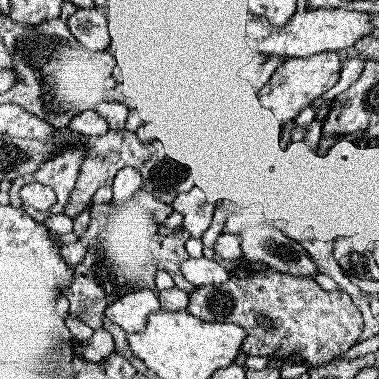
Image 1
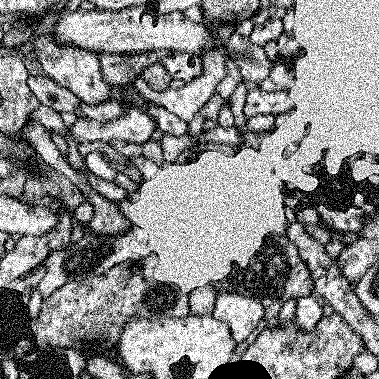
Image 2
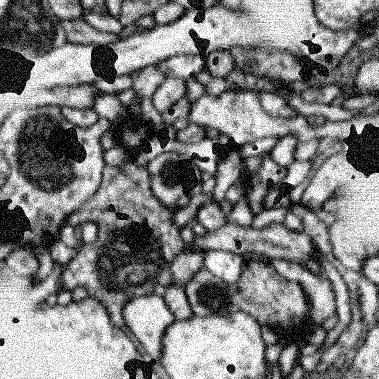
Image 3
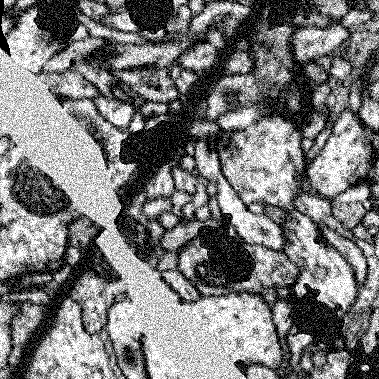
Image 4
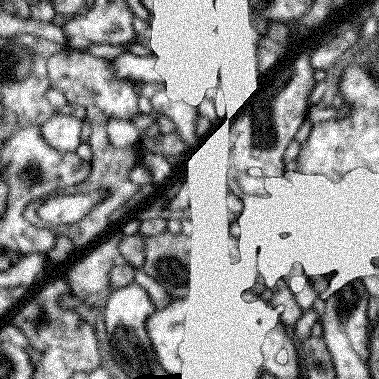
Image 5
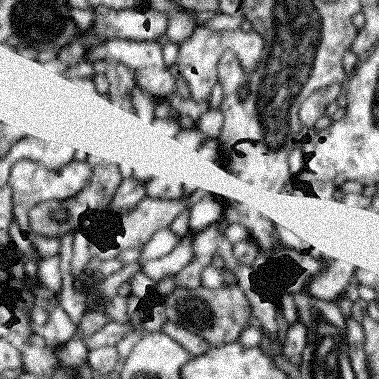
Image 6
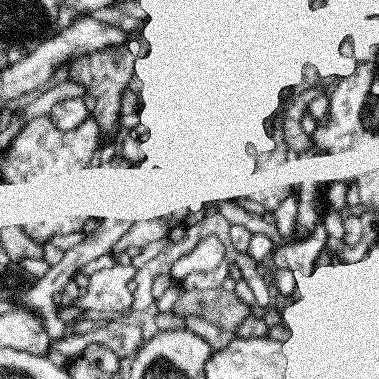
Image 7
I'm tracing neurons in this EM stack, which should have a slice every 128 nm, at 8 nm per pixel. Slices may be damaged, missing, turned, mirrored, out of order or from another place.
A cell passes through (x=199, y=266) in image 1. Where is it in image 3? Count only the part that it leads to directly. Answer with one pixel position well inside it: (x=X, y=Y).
(x=227, y=265)

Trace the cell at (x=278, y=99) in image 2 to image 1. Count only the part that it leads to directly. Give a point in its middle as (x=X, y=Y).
(x=116, y=114)

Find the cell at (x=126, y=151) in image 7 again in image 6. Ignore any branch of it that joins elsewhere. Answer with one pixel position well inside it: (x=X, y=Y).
(x=145, y=104)

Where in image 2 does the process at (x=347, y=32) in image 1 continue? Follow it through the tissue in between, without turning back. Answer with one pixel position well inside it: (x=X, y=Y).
(x=138, y=29)

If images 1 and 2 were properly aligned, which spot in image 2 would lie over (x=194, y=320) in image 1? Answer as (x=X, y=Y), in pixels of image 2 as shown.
(x=184, y=320)

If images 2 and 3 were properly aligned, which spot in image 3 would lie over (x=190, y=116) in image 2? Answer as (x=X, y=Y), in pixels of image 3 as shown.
(x=188, y=116)

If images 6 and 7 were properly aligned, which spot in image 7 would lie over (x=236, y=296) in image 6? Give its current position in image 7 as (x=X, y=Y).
(x=246, y=291)

